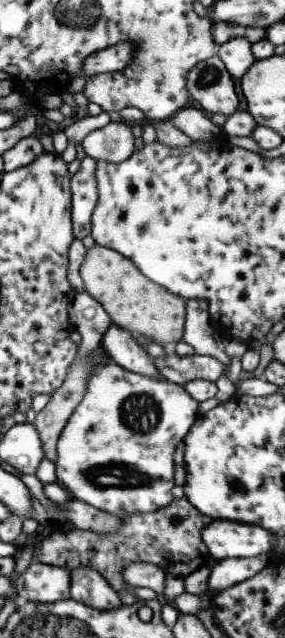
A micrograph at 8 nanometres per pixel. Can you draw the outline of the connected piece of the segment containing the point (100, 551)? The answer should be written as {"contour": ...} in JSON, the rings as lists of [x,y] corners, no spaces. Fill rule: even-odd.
{"contour":[[[183,496],[173,497],[166,505],[154,512],[118,513],[121,518],[119,528],[114,532],[96,534],[89,530],[74,528],[70,532],[54,529],[44,537],[34,551],[36,562],[50,566],[72,569],[88,566],[94,569],[119,594],[122,604],[132,604],[136,597],[130,593],[130,584],[125,584],[122,569],[130,563],[147,562],[170,574],[174,578],[184,578],[198,570],[210,557],[201,539],[201,530],[212,519],[198,512]]]}

